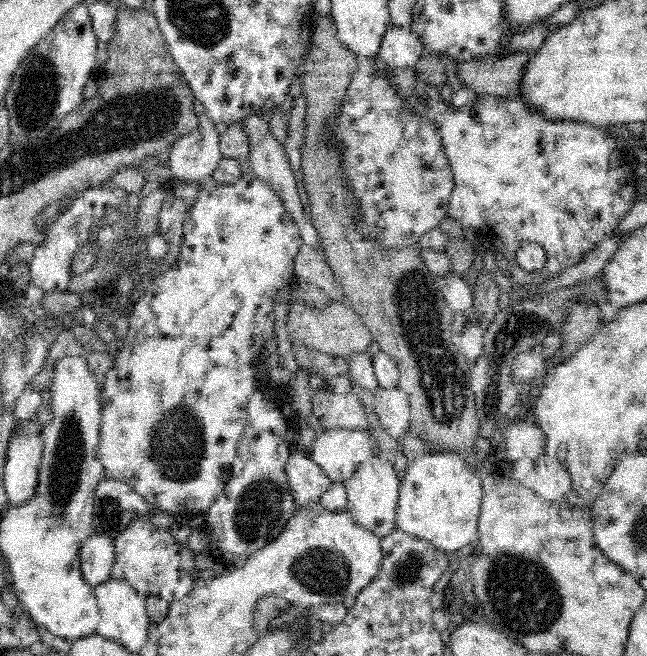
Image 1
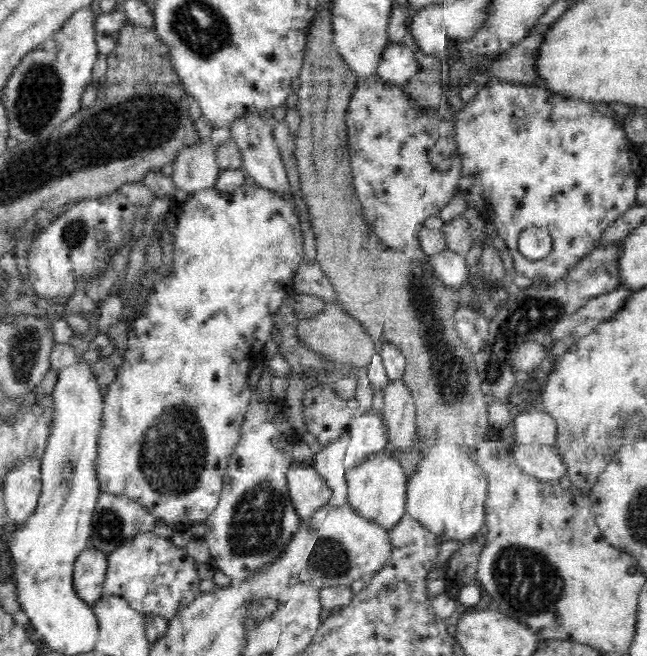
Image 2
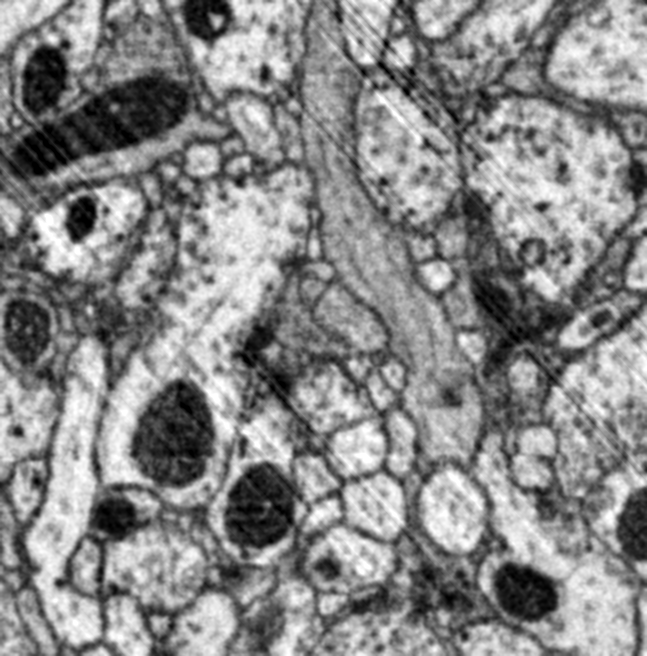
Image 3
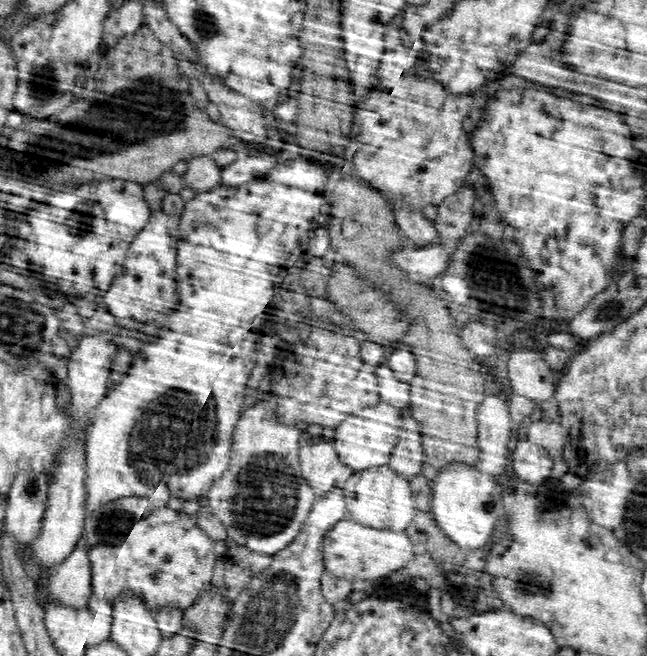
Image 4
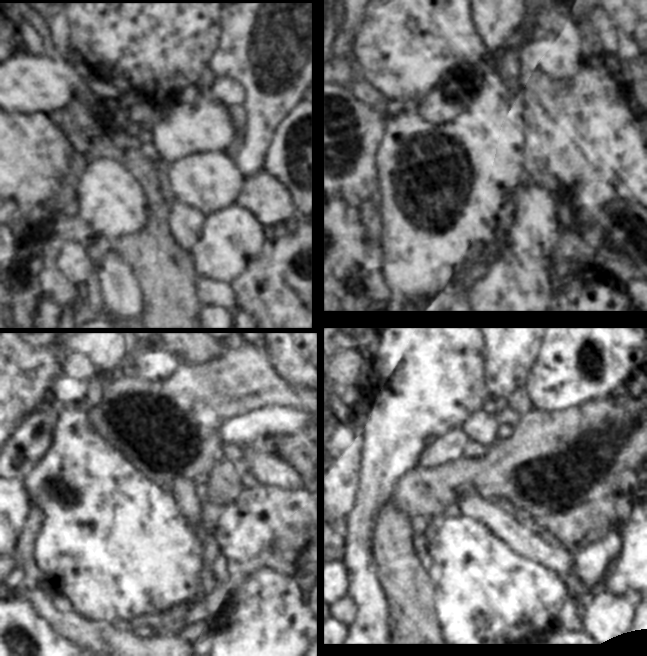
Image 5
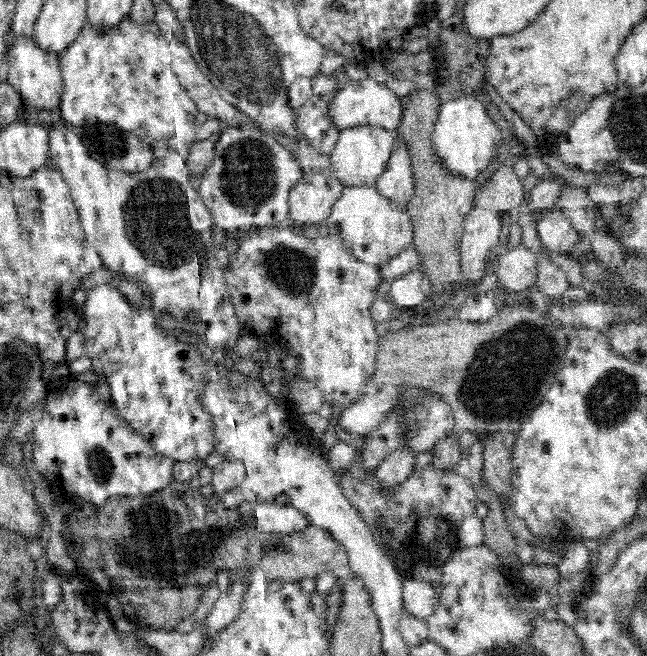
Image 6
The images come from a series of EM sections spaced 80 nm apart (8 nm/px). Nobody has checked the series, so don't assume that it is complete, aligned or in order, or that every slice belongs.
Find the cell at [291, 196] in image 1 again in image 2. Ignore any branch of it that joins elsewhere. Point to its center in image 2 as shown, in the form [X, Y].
[262, 159]

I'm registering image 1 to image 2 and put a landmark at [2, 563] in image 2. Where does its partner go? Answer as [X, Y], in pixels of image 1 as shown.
[5, 551]

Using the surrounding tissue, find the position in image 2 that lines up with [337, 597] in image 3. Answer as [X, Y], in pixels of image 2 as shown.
[340, 585]

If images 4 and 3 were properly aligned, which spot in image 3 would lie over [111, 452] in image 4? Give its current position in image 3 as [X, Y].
[115, 443]

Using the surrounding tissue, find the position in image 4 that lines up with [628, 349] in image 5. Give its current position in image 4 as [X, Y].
[45, 212]

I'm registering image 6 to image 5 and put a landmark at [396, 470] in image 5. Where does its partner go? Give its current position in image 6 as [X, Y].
[321, 521]

